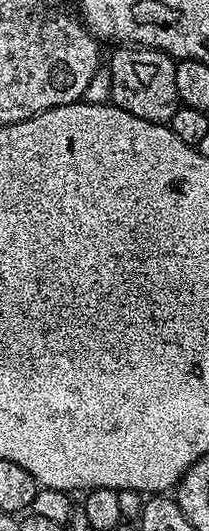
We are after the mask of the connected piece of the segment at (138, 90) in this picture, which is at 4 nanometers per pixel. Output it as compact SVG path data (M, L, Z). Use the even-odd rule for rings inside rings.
M119 47L116 50L109 62L113 79L110 104L121 111L129 111L129 115L137 115L137 119L168 124L181 104L177 95L176 58L150 47Z

